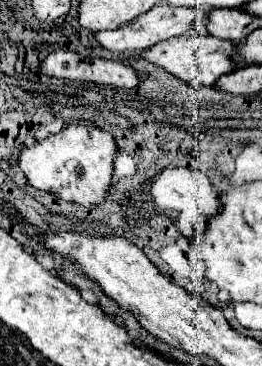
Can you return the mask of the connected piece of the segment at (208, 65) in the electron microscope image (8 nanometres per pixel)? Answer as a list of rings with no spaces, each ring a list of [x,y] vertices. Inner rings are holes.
[[[184,33],[182,37],[172,37],[166,39],[142,53],[142,57],[166,73],[174,75],[176,79],[190,83],[194,87],[210,87],[220,75],[226,75],[234,71],[232,63],[232,53],[234,53],[234,43],[218,37],[208,37],[208,35],[194,35],[194,33]]]

